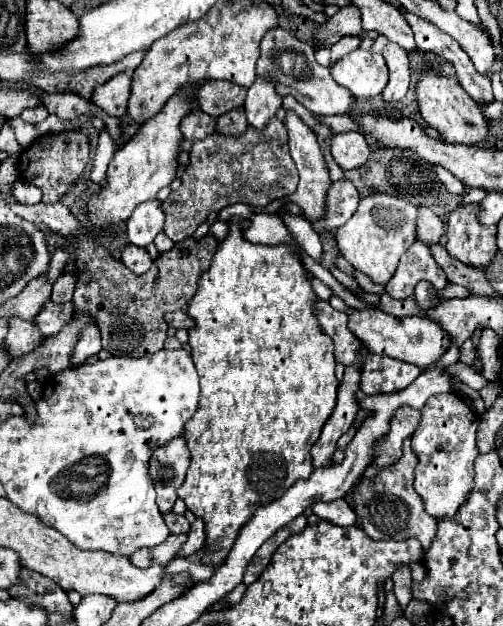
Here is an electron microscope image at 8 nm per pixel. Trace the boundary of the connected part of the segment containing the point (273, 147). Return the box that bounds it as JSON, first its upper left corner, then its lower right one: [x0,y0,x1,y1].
[162,126,298,242]

